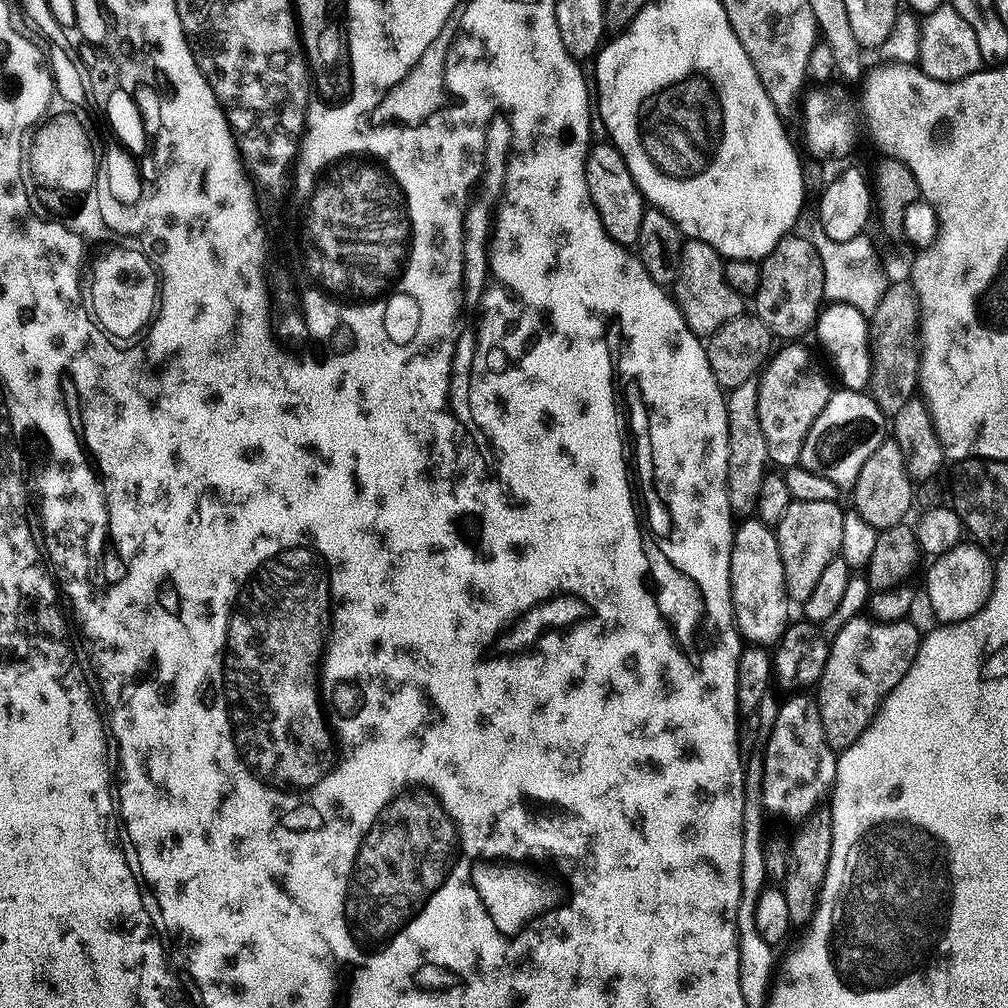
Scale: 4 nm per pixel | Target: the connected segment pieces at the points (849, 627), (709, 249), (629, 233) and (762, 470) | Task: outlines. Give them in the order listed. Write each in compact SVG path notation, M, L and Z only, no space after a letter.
M857 614L845 619L835 629L830 658L826 658L826 670L822 670L818 681L822 726L826 730L828 745L833 750L848 748L868 729L884 697L894 690L894 686L898 686L898 682L902 682L906 670L910 670L922 639L922 632L910 621L905 618L881 622Z
M685 239L682 262L674 285L674 299L680 313L684 315L686 326L690 326L695 336L710 337L726 322L745 315L745 297L728 280L724 262L725 257L718 250L714 250L714 246L701 240Z
M593 143L589 147L586 158L586 186L590 190L590 198L598 210L598 218L602 218L602 226L609 238L619 244L632 246L638 238L638 229L642 227L646 201L630 174L630 166L626 166L624 155L612 143L603 143Z
M750 379L742 382L742 386L731 389L726 396L728 402L728 497L732 511L736 514L748 514L755 509L758 490L762 490L762 478L770 468L766 450L766 434L762 434L762 422L758 414L758 388L759 383L755 379Z

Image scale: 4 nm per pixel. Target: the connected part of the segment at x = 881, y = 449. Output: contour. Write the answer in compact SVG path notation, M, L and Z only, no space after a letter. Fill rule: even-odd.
M885 438L882 446L878 446L870 458L866 458L866 466L862 466L851 492L852 500L856 503L853 504L855 512L877 530L893 528L909 519L907 516L912 504L914 508L914 481L908 474L908 463L904 461L898 441Z

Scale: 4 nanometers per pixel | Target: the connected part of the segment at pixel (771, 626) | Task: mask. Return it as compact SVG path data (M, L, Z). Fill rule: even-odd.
M744 518L735 525L732 533L732 553L730 554L730 586L732 587L732 609L736 615L736 628L745 641L761 646L772 646L784 635L790 623L788 608L790 601L786 594L782 574L782 554L778 554L776 533L759 518Z

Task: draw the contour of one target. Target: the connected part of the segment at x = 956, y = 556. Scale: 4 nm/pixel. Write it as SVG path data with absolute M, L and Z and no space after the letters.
M961 542L954 550L935 557L928 568L928 604L937 616L940 624L957 624L960 620L970 618L988 604L994 587L994 560L972 542Z

